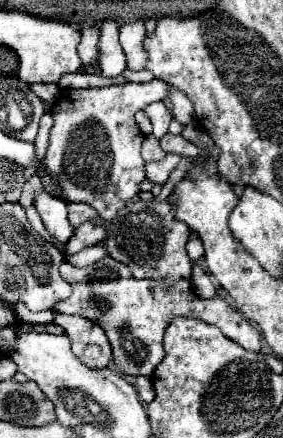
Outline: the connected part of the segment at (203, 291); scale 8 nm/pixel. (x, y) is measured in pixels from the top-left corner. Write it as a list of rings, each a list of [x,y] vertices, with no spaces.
[[[193,264],[193,278],[191,278],[191,282],[193,282],[193,290],[195,290],[195,294],[199,298],[207,300],[207,298],[215,298],[217,296],[217,290],[211,284],[209,274],[199,264]]]

